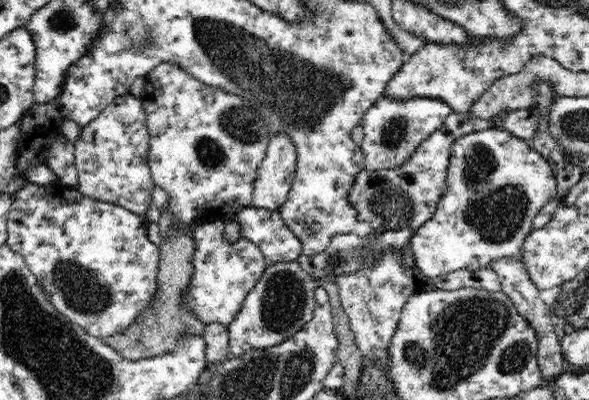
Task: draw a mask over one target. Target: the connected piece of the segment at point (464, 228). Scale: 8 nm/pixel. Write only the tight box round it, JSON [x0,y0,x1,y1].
[410,127,557,278]

